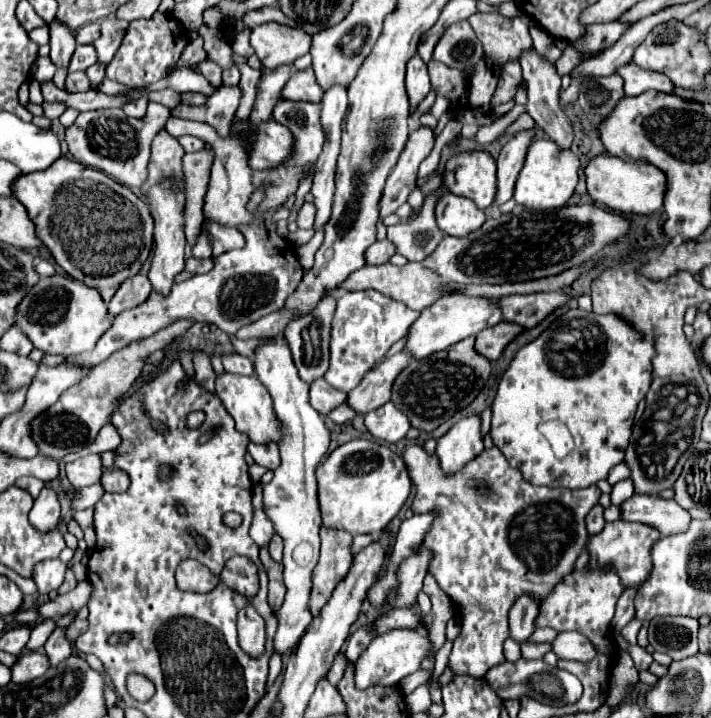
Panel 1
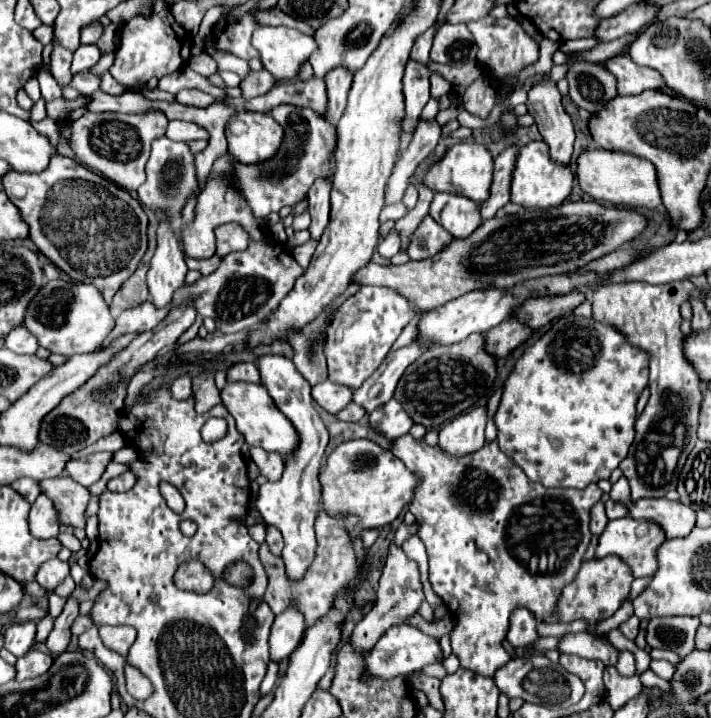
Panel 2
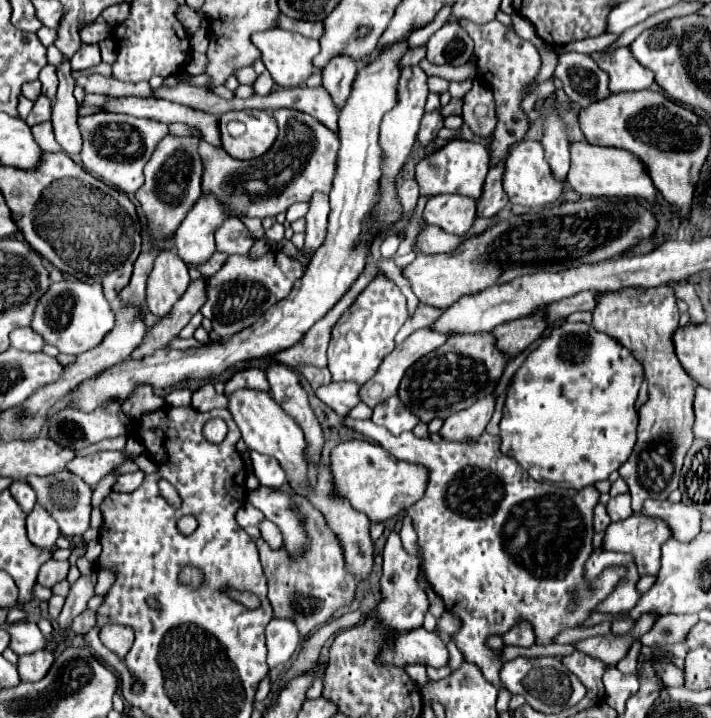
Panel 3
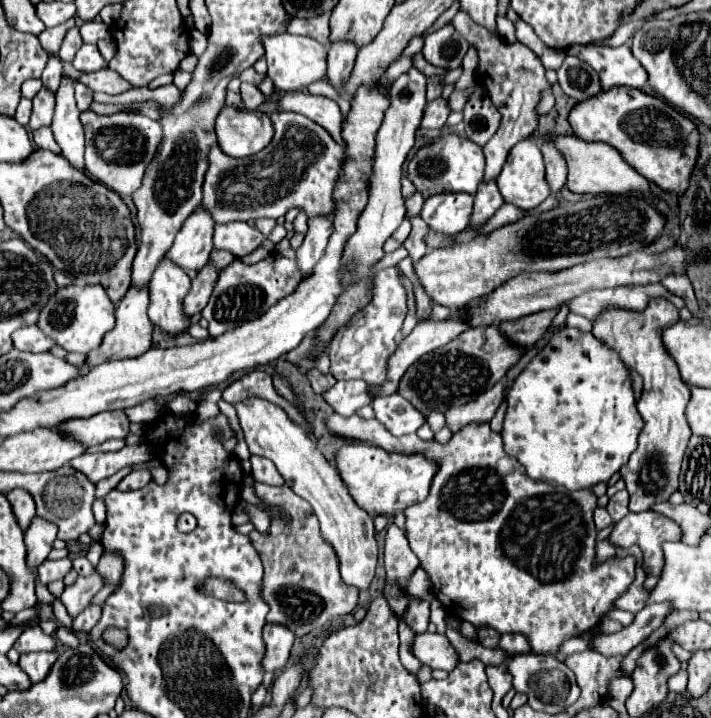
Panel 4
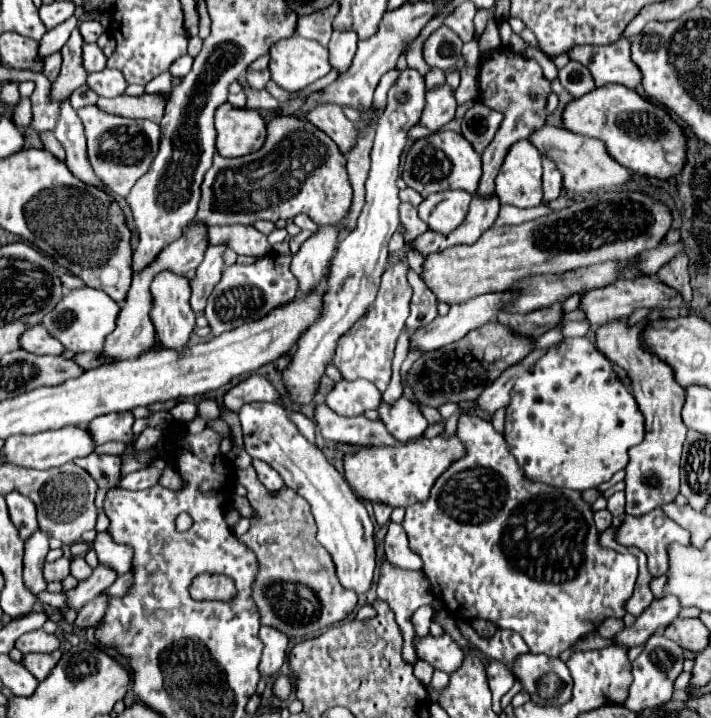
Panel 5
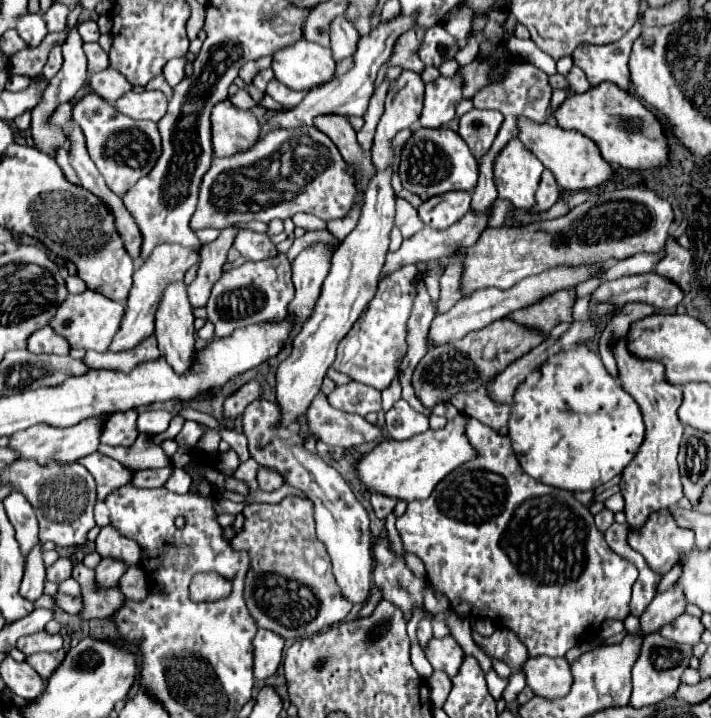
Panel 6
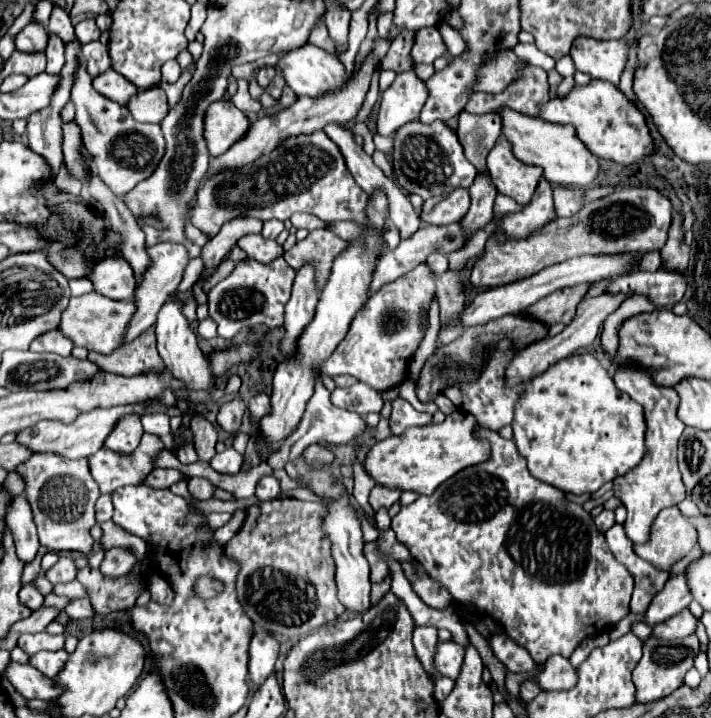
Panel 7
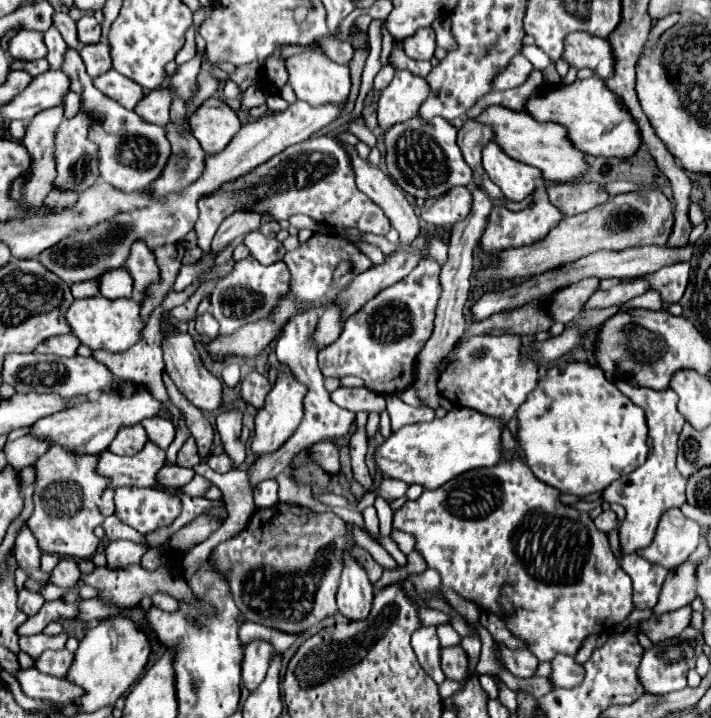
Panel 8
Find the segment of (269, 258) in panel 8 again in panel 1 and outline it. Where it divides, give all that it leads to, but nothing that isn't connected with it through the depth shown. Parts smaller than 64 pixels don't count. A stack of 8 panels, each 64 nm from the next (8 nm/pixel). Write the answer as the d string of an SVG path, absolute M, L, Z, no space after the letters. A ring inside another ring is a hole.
M206 220L204 230L208 234L208 240L210 240L214 256L224 254L224 252L228 252L232 248L242 248L244 246L244 236L232 226L222 226L218 222Z

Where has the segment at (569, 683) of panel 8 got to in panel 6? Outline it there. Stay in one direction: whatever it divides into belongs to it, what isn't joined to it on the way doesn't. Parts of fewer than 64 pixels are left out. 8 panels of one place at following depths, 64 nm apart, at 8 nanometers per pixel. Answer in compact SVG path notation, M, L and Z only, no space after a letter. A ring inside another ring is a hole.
M536 656L524 662L522 672L526 674L526 684L536 696L560 698L570 692L572 672L564 658Z

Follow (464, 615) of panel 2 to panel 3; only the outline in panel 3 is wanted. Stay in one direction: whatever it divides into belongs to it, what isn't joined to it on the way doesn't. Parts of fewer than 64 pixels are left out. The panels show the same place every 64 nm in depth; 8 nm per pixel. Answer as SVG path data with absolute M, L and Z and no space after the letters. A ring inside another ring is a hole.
M346 418L346 426L378 442L394 458L406 460L410 464L420 464L428 470L424 496L406 510L408 516L412 516L412 524L418 534L418 544L424 554L424 570L434 592L444 600L446 610L462 620L462 628L454 634L454 642L464 660L476 664L486 680L498 690L503 688L499 676L503 666L502 652L487 646L488 636L502 636L520 620L528 620L534 626L536 644L550 644L560 630L576 628L580 622L584 622L596 604L602 602L624 576L622 568L608 568L602 572L596 584L592 584L592 588L584 584L584 562L592 554L594 536L592 510L600 498L600 492L594 486L572 490L532 480L524 468L516 464L516 460L500 452L500 438L490 436L488 432L484 432L476 444L436 444L428 438L416 438L412 432L392 436L386 428L376 426L372 420ZM536 518L542 520L540 528L546 528L546 532L536 534ZM572 586L580 588L576 612L568 612L568 604L572 600L568 588Z

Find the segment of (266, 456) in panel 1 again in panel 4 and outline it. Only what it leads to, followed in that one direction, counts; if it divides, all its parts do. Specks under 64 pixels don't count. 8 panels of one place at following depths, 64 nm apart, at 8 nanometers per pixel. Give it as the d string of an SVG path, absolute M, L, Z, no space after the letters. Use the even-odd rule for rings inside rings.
M252 456L250 462L252 462L252 476L256 482L264 482L264 484L272 484L272 486L284 484L284 478L280 476L280 472L272 464L272 460L262 458L262 456Z

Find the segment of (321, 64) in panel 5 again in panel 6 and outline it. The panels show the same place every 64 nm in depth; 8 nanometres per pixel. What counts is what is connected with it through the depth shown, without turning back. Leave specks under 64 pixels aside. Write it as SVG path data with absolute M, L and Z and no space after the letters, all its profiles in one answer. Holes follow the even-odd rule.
M300 38L272 54L272 70L290 90L310 90L334 78L336 62L330 48Z

